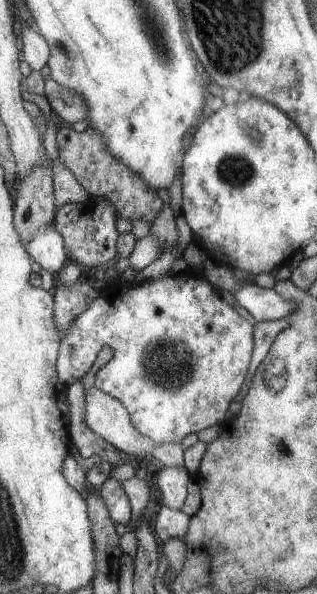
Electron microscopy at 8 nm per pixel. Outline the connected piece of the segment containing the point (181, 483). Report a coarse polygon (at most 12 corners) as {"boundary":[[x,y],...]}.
{"boundary":[[187,466],[158,475],[162,503],[181,511],[196,480]]}

